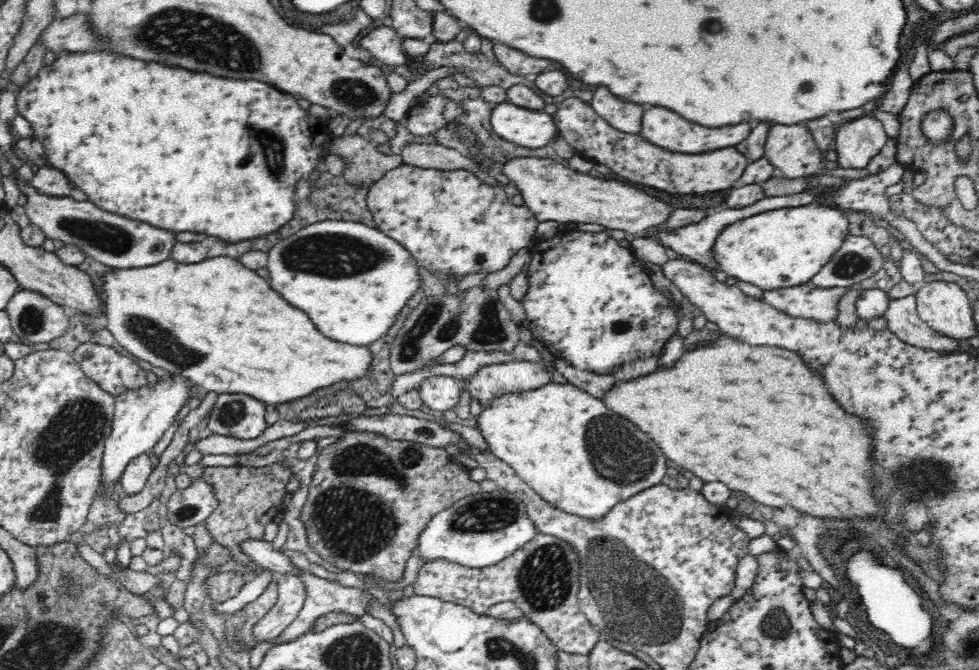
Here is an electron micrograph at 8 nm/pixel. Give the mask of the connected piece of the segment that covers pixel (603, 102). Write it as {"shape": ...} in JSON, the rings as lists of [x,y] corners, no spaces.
{"shape":[[[600,86],[596,88],[596,92],[592,92],[590,105],[595,114],[612,128],[626,134],[639,134],[644,110],[638,104],[619,99]]]}

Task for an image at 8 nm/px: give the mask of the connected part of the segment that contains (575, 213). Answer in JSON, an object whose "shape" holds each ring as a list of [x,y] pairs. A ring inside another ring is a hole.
{"shape":[[[514,156],[502,166],[502,173],[508,175],[508,180],[516,184],[526,206],[534,213],[537,224],[548,222],[548,220],[558,223],[600,224],[600,226],[606,226],[607,229],[622,230],[635,237],[644,237],[650,228],[666,224],[675,211],[674,206],[670,206],[668,202],[661,202],[642,190],[614,180],[605,180],[595,173],[580,173],[550,158]]]}

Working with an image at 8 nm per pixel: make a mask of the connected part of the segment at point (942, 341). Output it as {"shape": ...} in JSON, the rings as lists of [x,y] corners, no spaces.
{"shape":[[[914,292],[898,300],[890,299],[890,308],[882,317],[885,329],[916,348],[945,354],[960,352],[958,340],[936,332],[920,319]]]}

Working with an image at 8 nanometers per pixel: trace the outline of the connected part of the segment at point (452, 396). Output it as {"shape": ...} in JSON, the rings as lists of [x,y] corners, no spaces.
{"shape":[[[451,376],[428,378],[420,388],[420,395],[428,410],[441,414],[443,410],[455,411],[462,394],[462,384]]]}

